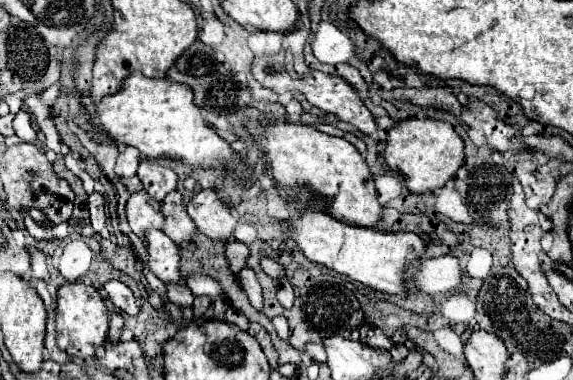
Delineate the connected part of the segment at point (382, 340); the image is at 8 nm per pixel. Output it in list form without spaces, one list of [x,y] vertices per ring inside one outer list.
[[[369,327],[369,331],[367,331],[367,345],[379,347],[379,349],[391,349],[393,347],[393,341],[381,329]]]

